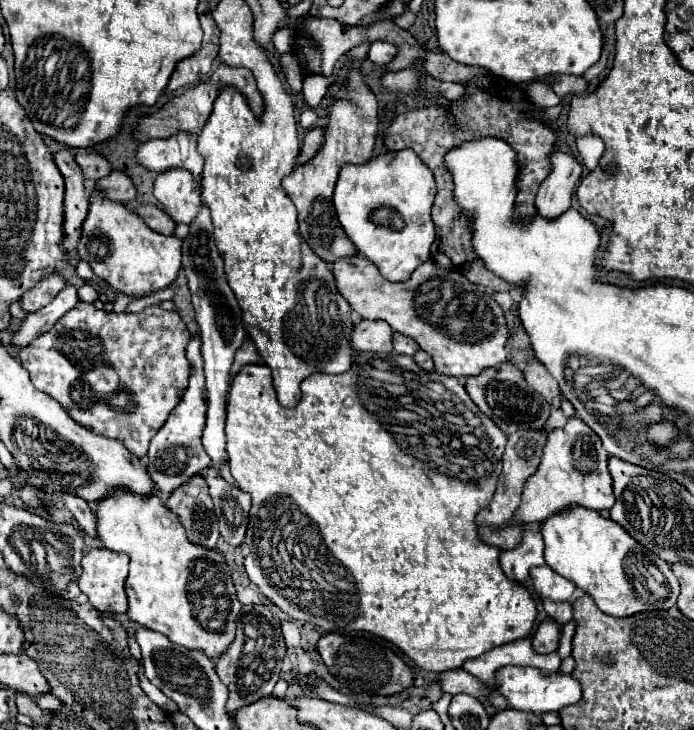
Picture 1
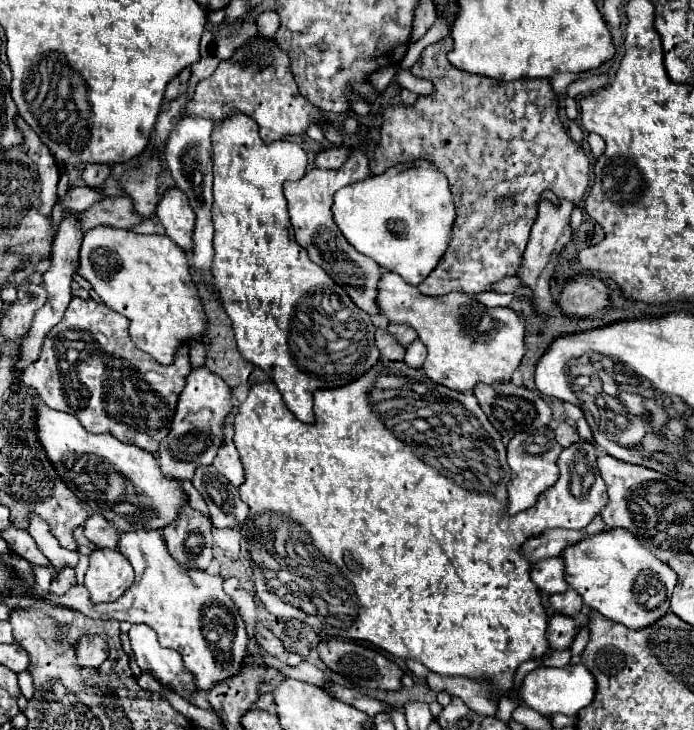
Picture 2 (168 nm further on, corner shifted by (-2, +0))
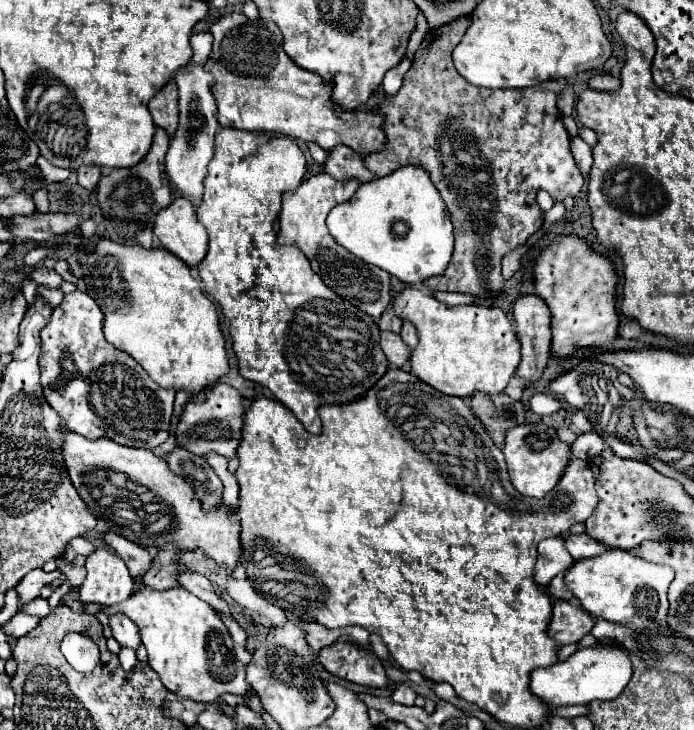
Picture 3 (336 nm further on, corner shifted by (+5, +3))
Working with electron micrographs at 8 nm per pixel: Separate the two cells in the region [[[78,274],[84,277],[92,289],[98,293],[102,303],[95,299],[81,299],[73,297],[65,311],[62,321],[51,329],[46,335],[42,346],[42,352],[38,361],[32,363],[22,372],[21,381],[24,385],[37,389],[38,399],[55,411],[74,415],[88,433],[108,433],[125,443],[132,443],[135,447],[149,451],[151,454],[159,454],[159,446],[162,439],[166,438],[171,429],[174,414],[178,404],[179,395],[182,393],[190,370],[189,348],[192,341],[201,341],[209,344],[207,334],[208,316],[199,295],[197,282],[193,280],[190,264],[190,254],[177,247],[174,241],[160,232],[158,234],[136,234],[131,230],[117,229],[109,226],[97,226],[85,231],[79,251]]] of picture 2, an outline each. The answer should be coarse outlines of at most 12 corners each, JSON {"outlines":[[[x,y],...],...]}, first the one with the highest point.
{"outlines":[[[85,231],[77,271],[170,366],[209,344],[190,254],[163,232]],[[73,297],[24,385],[88,433],[159,454],[190,370]]]}

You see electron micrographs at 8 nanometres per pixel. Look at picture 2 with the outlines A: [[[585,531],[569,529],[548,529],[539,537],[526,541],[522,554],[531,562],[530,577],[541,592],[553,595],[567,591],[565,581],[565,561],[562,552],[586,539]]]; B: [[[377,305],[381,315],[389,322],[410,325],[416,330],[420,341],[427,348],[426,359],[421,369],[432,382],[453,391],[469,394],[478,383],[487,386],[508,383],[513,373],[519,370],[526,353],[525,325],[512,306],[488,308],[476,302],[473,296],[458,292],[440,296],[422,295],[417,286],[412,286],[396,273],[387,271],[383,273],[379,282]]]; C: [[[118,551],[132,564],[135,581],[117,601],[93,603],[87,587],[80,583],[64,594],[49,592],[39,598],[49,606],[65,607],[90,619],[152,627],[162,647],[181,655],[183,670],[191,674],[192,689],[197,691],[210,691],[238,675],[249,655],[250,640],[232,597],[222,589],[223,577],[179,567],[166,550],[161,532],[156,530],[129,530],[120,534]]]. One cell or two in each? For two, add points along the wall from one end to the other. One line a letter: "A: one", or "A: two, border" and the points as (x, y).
A: two, border (560, 556), (547, 556), (531, 564)
B: one
C: one

